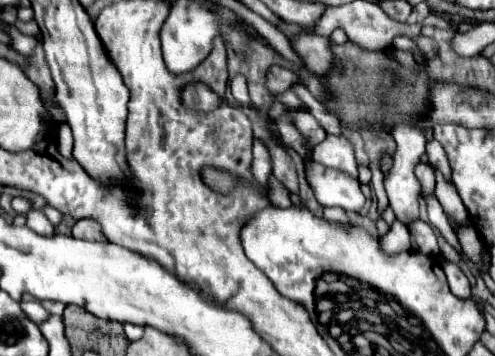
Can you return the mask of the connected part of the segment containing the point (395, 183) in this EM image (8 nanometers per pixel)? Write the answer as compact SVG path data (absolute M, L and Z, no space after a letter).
M396 124L394 132L392 132L394 140L396 140L396 152L394 152L394 166L384 182L384 188L386 188L386 194L388 194L388 200L390 200L390 206L396 214L396 218L404 224L412 222L412 220L418 220L418 200L420 200L420 182L414 174L414 168L418 166L418 162L422 160L424 156L424 146L426 146L426 136L422 130L418 128L412 128L408 124Z

